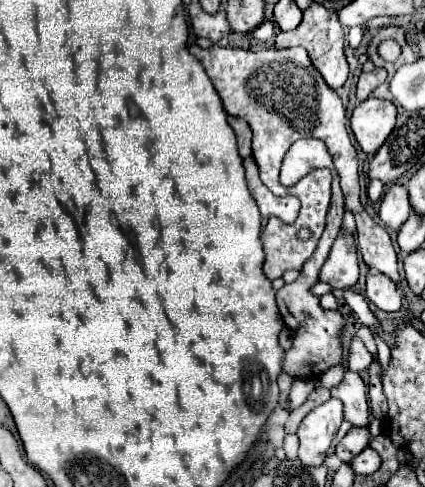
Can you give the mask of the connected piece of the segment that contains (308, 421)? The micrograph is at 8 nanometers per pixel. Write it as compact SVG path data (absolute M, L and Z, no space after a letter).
M331 398L325 404L313 408L301 422L299 436L299 460L307 466L321 466L327 458L327 450L343 422L341 402Z

